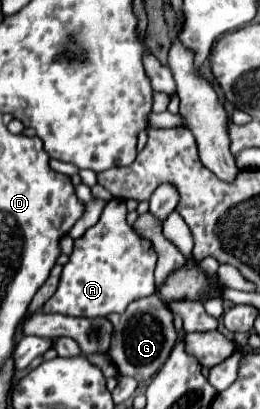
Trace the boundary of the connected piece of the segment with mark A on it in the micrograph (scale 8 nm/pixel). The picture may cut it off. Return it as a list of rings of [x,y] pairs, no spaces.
[[[113,199],[105,205],[99,223],[93,225],[83,237],[75,239],[75,249],[61,273],[59,287],[55,295],[43,305],[41,309],[43,313],[63,313],[63,315],[75,315],[75,317],[99,317],[109,313],[123,313],[131,301],[155,293],[153,271],[157,263],[157,253],[149,239],[143,239],[135,233],[135,229],[125,221],[125,215],[127,215],[125,201]]]

